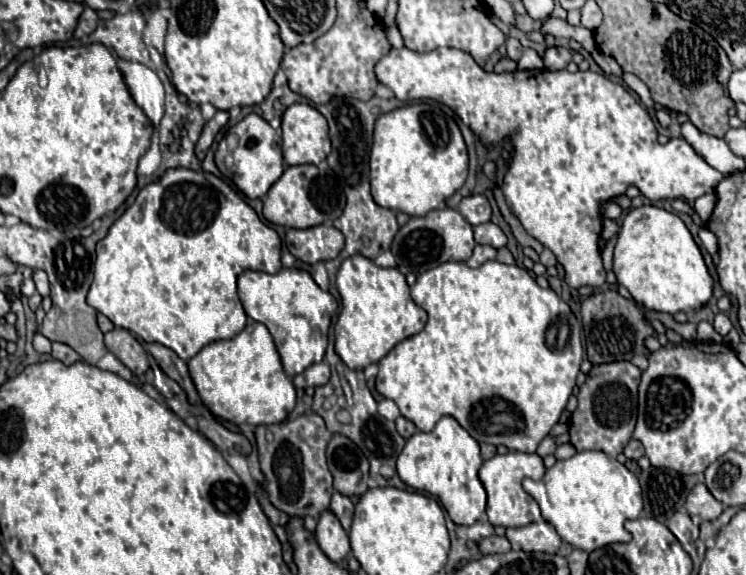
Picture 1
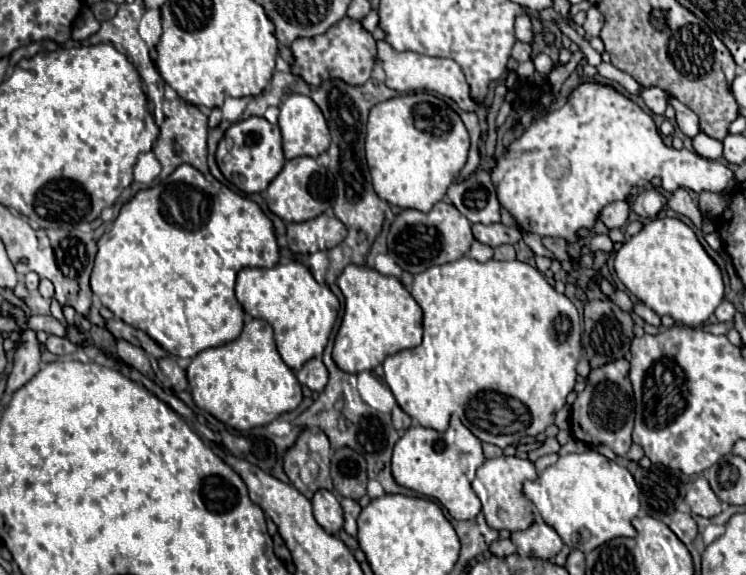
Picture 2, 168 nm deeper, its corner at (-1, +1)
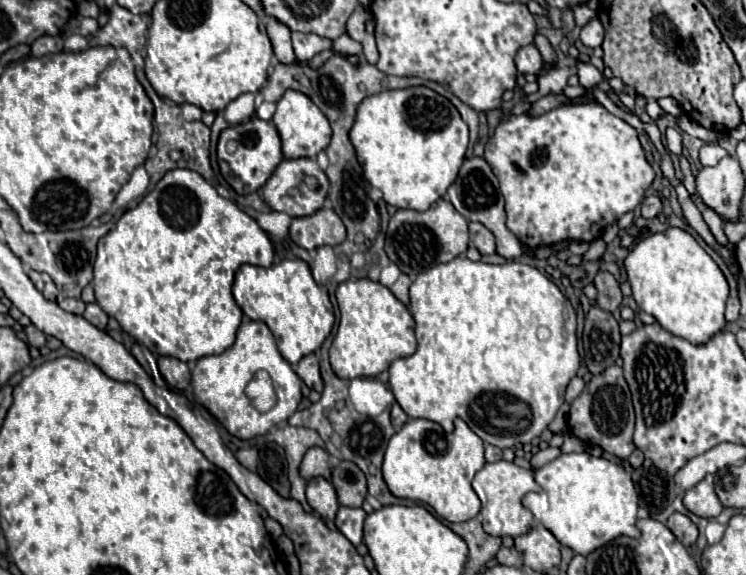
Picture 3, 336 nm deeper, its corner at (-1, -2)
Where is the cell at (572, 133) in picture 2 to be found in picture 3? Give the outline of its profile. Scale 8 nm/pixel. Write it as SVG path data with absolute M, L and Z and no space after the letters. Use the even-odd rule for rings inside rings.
M600 102L574 104L574 110L566 110L566 112L546 112L542 116L536 116L534 124L532 122L518 122L518 132L506 132L502 136L504 136L502 142L490 140L490 146L494 146L494 148L486 148L484 160L492 166L492 172L500 180L500 192L506 200L506 226L528 248L552 246L552 244L558 244L564 240L596 240L596 238L600 238L610 224L618 222L626 212L634 212L642 204L646 190L650 188L650 184L654 180L654 172L652 172L650 162L644 154L644 148L638 140L638 132L630 124L626 124L622 118L610 114Z

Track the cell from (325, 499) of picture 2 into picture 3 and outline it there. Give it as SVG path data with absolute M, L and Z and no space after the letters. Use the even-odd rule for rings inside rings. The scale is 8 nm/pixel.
M322 476L310 478L308 486L306 486L306 498L308 498L308 504L314 508L314 512L318 512L324 520L336 518L340 504L336 500L334 486L326 478L322 478Z

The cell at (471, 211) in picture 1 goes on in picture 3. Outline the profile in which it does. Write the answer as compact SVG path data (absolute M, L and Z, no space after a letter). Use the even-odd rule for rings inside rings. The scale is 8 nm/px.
M480 156L466 158L460 166L456 182L448 188L448 198L454 204L454 208L468 220L468 222L480 222L484 224L494 236L496 236L496 254L500 254L506 260L516 260L524 254L524 248L520 240L508 232L506 228L506 214L504 214L504 198L498 190L498 178L494 176L488 162Z

